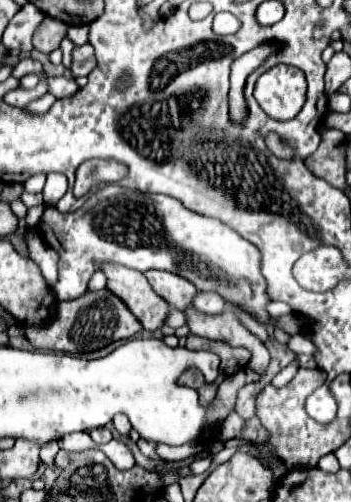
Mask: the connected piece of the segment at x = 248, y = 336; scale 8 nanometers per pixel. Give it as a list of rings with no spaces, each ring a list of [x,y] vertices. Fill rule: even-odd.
[[[189,306],[185,312],[189,318],[187,326],[191,328],[191,332],[195,336],[221,340],[221,342],[227,342],[231,346],[243,346],[251,352],[251,360],[247,366],[261,376],[267,372],[269,360],[271,360],[269,350],[247,326],[243,326],[239,322],[239,318],[233,314],[231,308],[227,308],[223,314],[217,314],[217,316],[199,314],[193,306]]]

